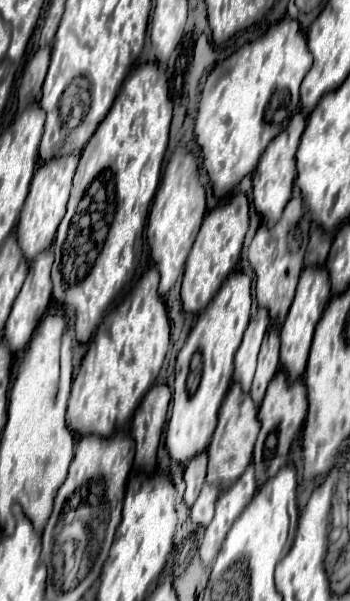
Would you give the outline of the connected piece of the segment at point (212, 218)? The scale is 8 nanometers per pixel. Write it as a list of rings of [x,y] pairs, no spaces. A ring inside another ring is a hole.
[[[234,193],[226,205],[206,213],[184,267],[184,277],[182,277],[184,311],[200,313],[202,309],[206,309],[206,305],[210,303],[222,281],[238,265],[246,231],[248,231],[248,201],[244,193]]]

